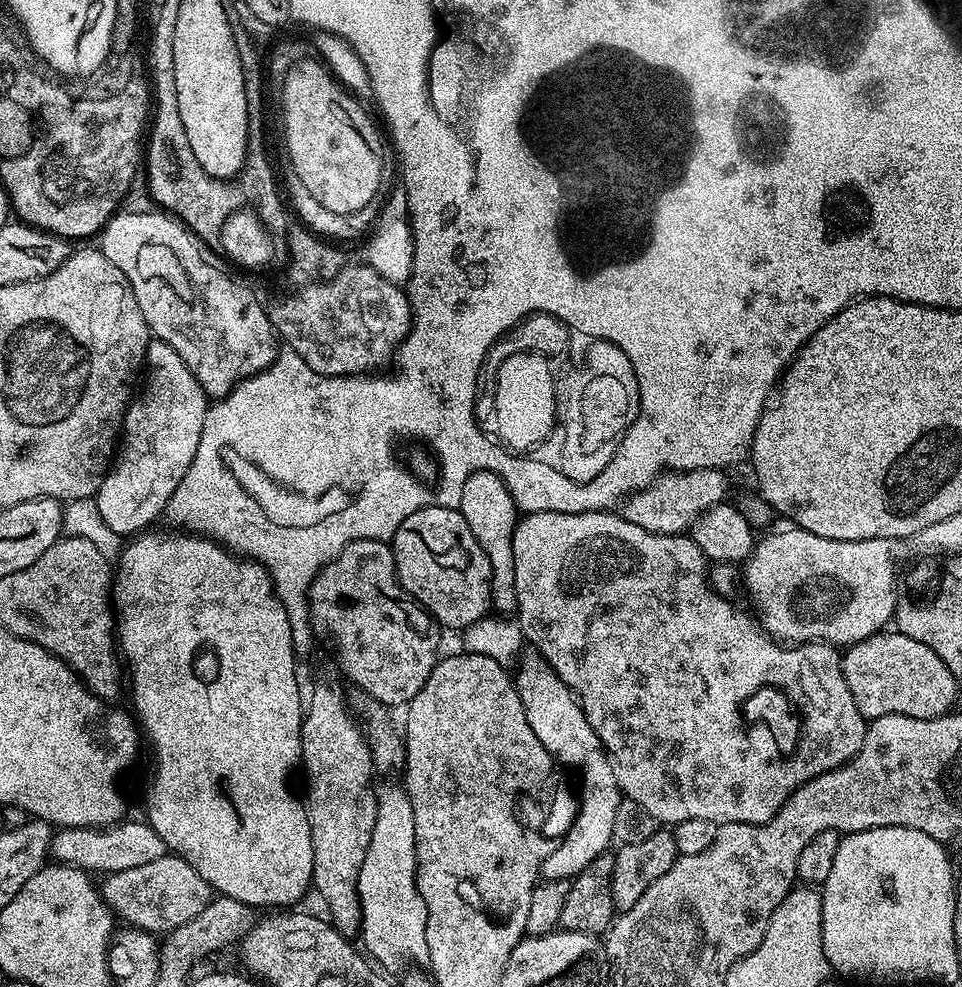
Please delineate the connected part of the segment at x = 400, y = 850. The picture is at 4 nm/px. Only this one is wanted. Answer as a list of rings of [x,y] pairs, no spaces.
[[[384,784],[375,789],[376,817],[374,818],[374,834],[370,838],[370,846],[366,850],[366,862],[362,862],[362,870],[358,874],[358,894],[360,895],[360,931],[359,939],[364,939],[362,948],[373,961],[381,960],[384,964],[400,964],[413,956],[420,962],[427,961],[428,947],[426,946],[426,902],[422,902],[422,894],[416,885],[416,835],[414,834],[414,806],[410,806],[410,798],[403,787]]]

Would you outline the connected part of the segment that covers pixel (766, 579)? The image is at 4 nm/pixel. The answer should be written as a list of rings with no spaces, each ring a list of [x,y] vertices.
[[[788,526],[785,532],[776,532],[768,536],[764,541],[757,543],[748,555],[746,563],[742,568],[742,584],[748,587],[748,596],[752,599],[751,611],[761,628],[777,642],[791,642],[797,644],[814,644],[823,642],[833,646],[847,646],[857,644],[876,633],[885,631],[893,623],[896,614],[896,602],[898,599],[898,572],[896,576],[895,556],[899,554],[902,547],[899,540],[887,540],[886,538],[870,538],[869,540],[831,540],[822,538],[818,534],[810,534],[805,528]]]

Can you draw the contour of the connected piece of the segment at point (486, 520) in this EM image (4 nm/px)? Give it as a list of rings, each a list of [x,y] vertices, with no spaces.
[[[476,471],[468,476],[462,488],[462,502],[458,509],[466,519],[470,532],[485,550],[491,564],[491,607],[502,616],[517,613],[517,586],[514,578],[513,533],[520,517],[519,508],[502,482],[492,471]]]

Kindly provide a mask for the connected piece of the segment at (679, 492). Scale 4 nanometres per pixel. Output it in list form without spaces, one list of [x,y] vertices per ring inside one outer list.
[[[699,468],[689,472],[669,470],[627,497],[622,504],[622,515],[625,520],[654,534],[678,536],[687,533],[701,514],[709,512],[716,504],[725,503],[728,480],[724,476],[727,475],[718,468]]]

